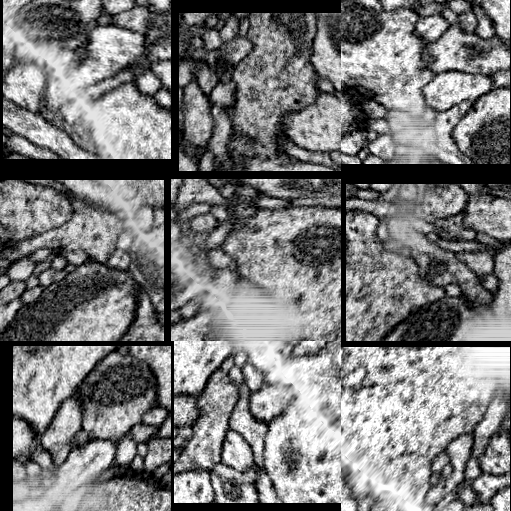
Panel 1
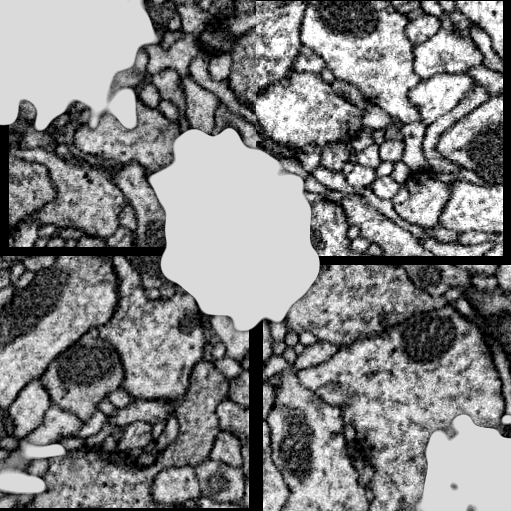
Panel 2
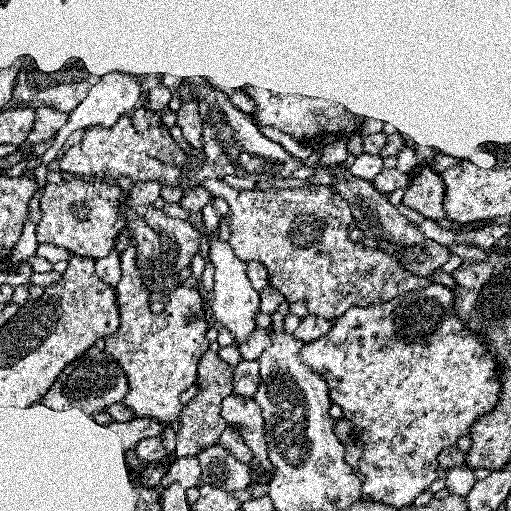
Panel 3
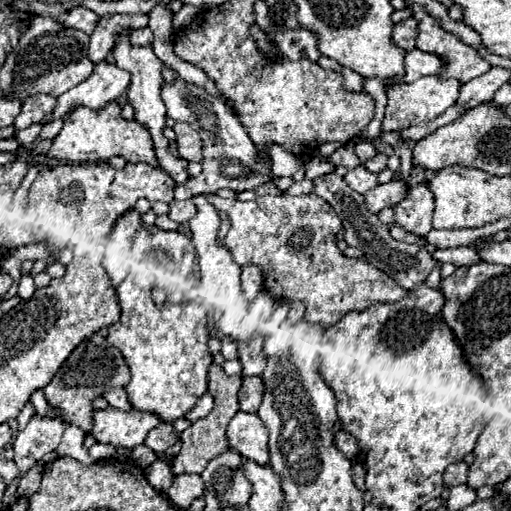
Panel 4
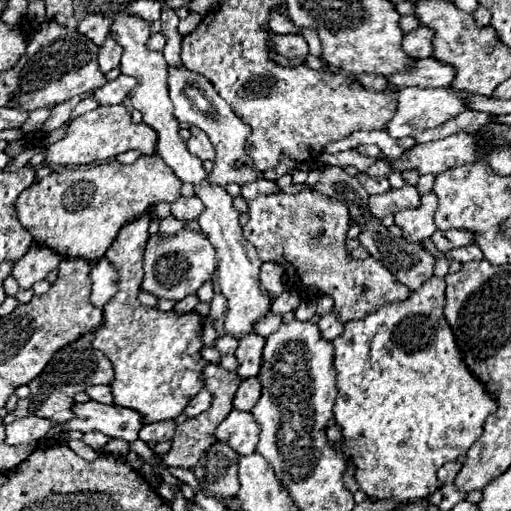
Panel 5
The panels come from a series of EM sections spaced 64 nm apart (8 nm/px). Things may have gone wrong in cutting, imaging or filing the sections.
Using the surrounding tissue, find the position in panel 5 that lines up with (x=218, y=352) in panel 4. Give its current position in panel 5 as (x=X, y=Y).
(x=220, y=353)

